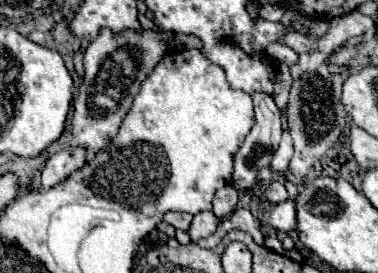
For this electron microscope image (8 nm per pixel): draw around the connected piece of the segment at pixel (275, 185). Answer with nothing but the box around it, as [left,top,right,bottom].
[262,182,288,204]

